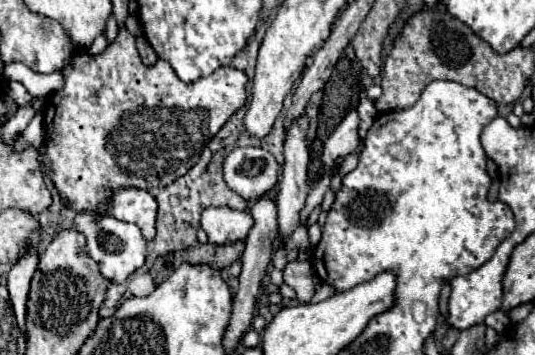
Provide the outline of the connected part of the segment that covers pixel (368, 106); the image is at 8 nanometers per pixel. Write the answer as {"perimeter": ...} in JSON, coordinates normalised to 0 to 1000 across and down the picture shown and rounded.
{"perimeter":[[[671,231],[671,248],[675,248],[671,299],[667,299],[667,321],[671,321],[671,332],[675,332],[675,349],[671,349],[671,394],[682,394],[682,377],[686,377],[686,366],[693,361],[693,349],[697,349],[697,332],[701,332],[705,310],[701,310],[697,287],[686,276],[682,248],[679,248],[679,237],[675,237],[675,231]]]}

